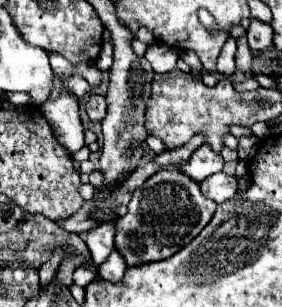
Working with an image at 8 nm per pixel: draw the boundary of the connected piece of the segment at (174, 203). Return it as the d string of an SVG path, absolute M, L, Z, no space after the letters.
M160 169L154 173L140 189L134 191L130 199L128 213L124 217L116 219L116 249L122 253L128 265L140 265L140 263L150 263L150 261L160 261L172 257L178 249L188 245L212 219L216 209L216 203L212 199L206 199L200 193L200 187L196 181L192 181L186 173L180 169Z

